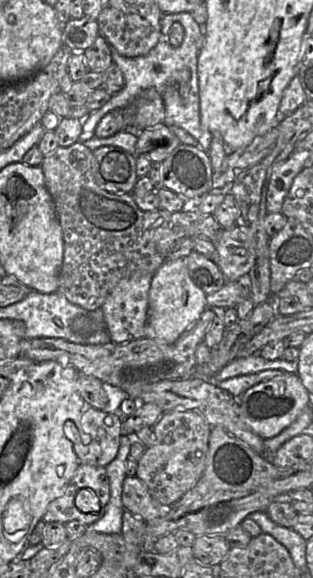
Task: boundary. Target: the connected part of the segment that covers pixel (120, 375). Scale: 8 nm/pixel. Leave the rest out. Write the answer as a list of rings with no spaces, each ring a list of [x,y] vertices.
[[[207,308],[201,317],[174,343],[168,344],[153,338],[141,338],[128,343],[82,345],[62,338],[23,339],[19,343],[19,356],[35,363],[53,360],[69,365],[79,373],[93,376],[103,383],[118,387],[129,397],[137,397],[144,387],[165,380],[188,379],[197,366],[196,349],[204,342],[206,333],[215,318],[212,308]]]

